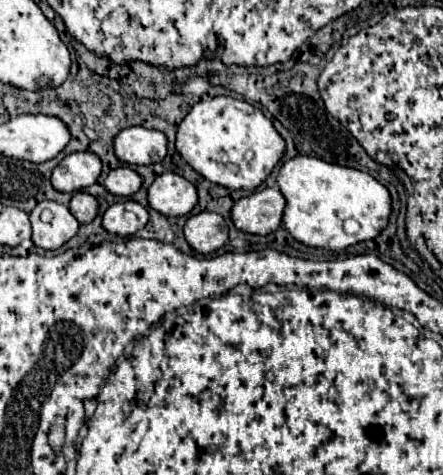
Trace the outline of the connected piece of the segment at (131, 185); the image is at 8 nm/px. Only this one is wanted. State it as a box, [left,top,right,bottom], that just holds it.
[105,166,143,198]

